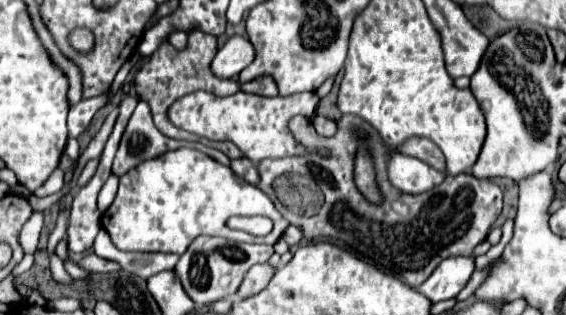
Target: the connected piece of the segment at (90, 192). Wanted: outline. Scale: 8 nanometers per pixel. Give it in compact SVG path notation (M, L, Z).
M123 98L123 102L121 102L121 114L119 114L119 118L117 118L117 122L115 122L115 128L113 128L113 132L111 132L107 144L105 144L105 150L103 150L103 154L101 154L99 168L97 168L95 176L89 180L89 184L85 184L83 188L79 188L79 190L75 192L73 206L71 206L71 212L69 212L69 226L67 226L69 252L79 252L79 254L81 254L81 252L91 250L93 240L95 240L97 232L101 230L101 212L99 212L99 208L97 208L97 194L99 194L101 186L105 184L105 180L107 180L109 174L111 174L111 164L113 164L113 158L115 158L115 152L117 152L121 134L123 134L123 130L125 130L125 126L127 126L127 120L131 118L131 114L133 114L137 102L139 102L137 98Z

